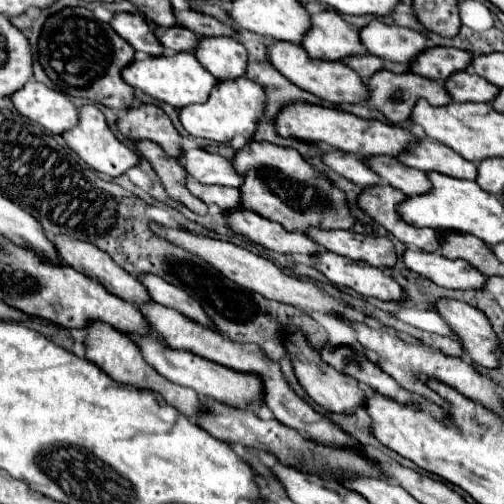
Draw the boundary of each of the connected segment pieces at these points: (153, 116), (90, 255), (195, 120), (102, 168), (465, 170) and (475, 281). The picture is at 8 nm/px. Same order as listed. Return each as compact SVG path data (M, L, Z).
M157 105L133 107L117 121L117 125L119 131L133 141L149 139L161 145L169 157L179 159L183 155L179 131L173 127L167 113Z
M55 235L55 237L51 237L51 241L55 243L55 249L65 265L75 267L77 271L83 271L83 275L103 283L103 287L107 287L107 291L121 297L123 301L131 301L131 303L139 305L139 303L147 303L151 299L149 293L145 291L145 287L139 285L139 281L133 275L127 275L127 271L117 267L117 263L113 263L113 259L105 251L99 251L95 245L83 243L79 239L71 239L71 235Z
M247 77L237 81L219 81L219 85L215 85L215 89L211 91L207 103L183 107L179 111L179 119L193 137L211 139L215 143L229 143L233 137L241 135L245 137L247 143L251 143L257 131L257 123L265 115L265 105L267 105L267 97L263 87L249 81Z
M85 105L79 109L79 125L73 127L71 131L65 131L63 133L63 139L67 141L67 145L95 171L99 173L105 173L109 177L119 177L123 175L127 169L135 167L139 163L139 155L137 151L129 149L127 145L123 145L115 135L113 131L109 129L107 121L105 121L105 115L99 111L99 107L95 105Z
M421 139L415 147L405 151L403 155L397 157L401 163L407 167L419 169L419 171L439 171L443 175L451 175L455 179L477 179L477 165L459 157L455 151L451 151L447 145L431 141L431 139Z
M407 249L403 261L411 271L431 279L439 287L481 291L485 285L485 275L471 267L471 263L467 263L465 259L447 259L439 253Z

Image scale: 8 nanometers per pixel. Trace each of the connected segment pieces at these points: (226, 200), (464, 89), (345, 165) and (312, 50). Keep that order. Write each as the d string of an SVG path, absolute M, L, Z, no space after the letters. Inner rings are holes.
M187 179L187 187L193 195L203 199L207 205L217 205L223 213L241 209L241 191L235 187L221 187L221 185L203 185L195 179Z
M459 71L451 75L443 83L453 97L453 101L469 101L469 103L491 103L495 95L499 95L499 87L489 83L487 79L471 73L471 71Z
M331 149L325 153L325 165L331 167L335 173L347 177L349 181L361 185L361 187L373 187L379 185L379 175L375 175L375 171L371 171L367 167L367 163L363 163L359 157L351 155L351 153L343 153L337 149Z
M323 11L311 17L313 27L303 39L303 49L323 61L339 61L345 57L365 55L367 49L359 39L359 29L343 21L335 11Z

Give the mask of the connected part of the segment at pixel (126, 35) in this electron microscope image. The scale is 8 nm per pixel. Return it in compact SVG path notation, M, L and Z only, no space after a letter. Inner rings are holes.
M117 13L111 21L111 27L129 43L135 51L145 55L163 55L163 45L149 27L143 15L139 13Z

